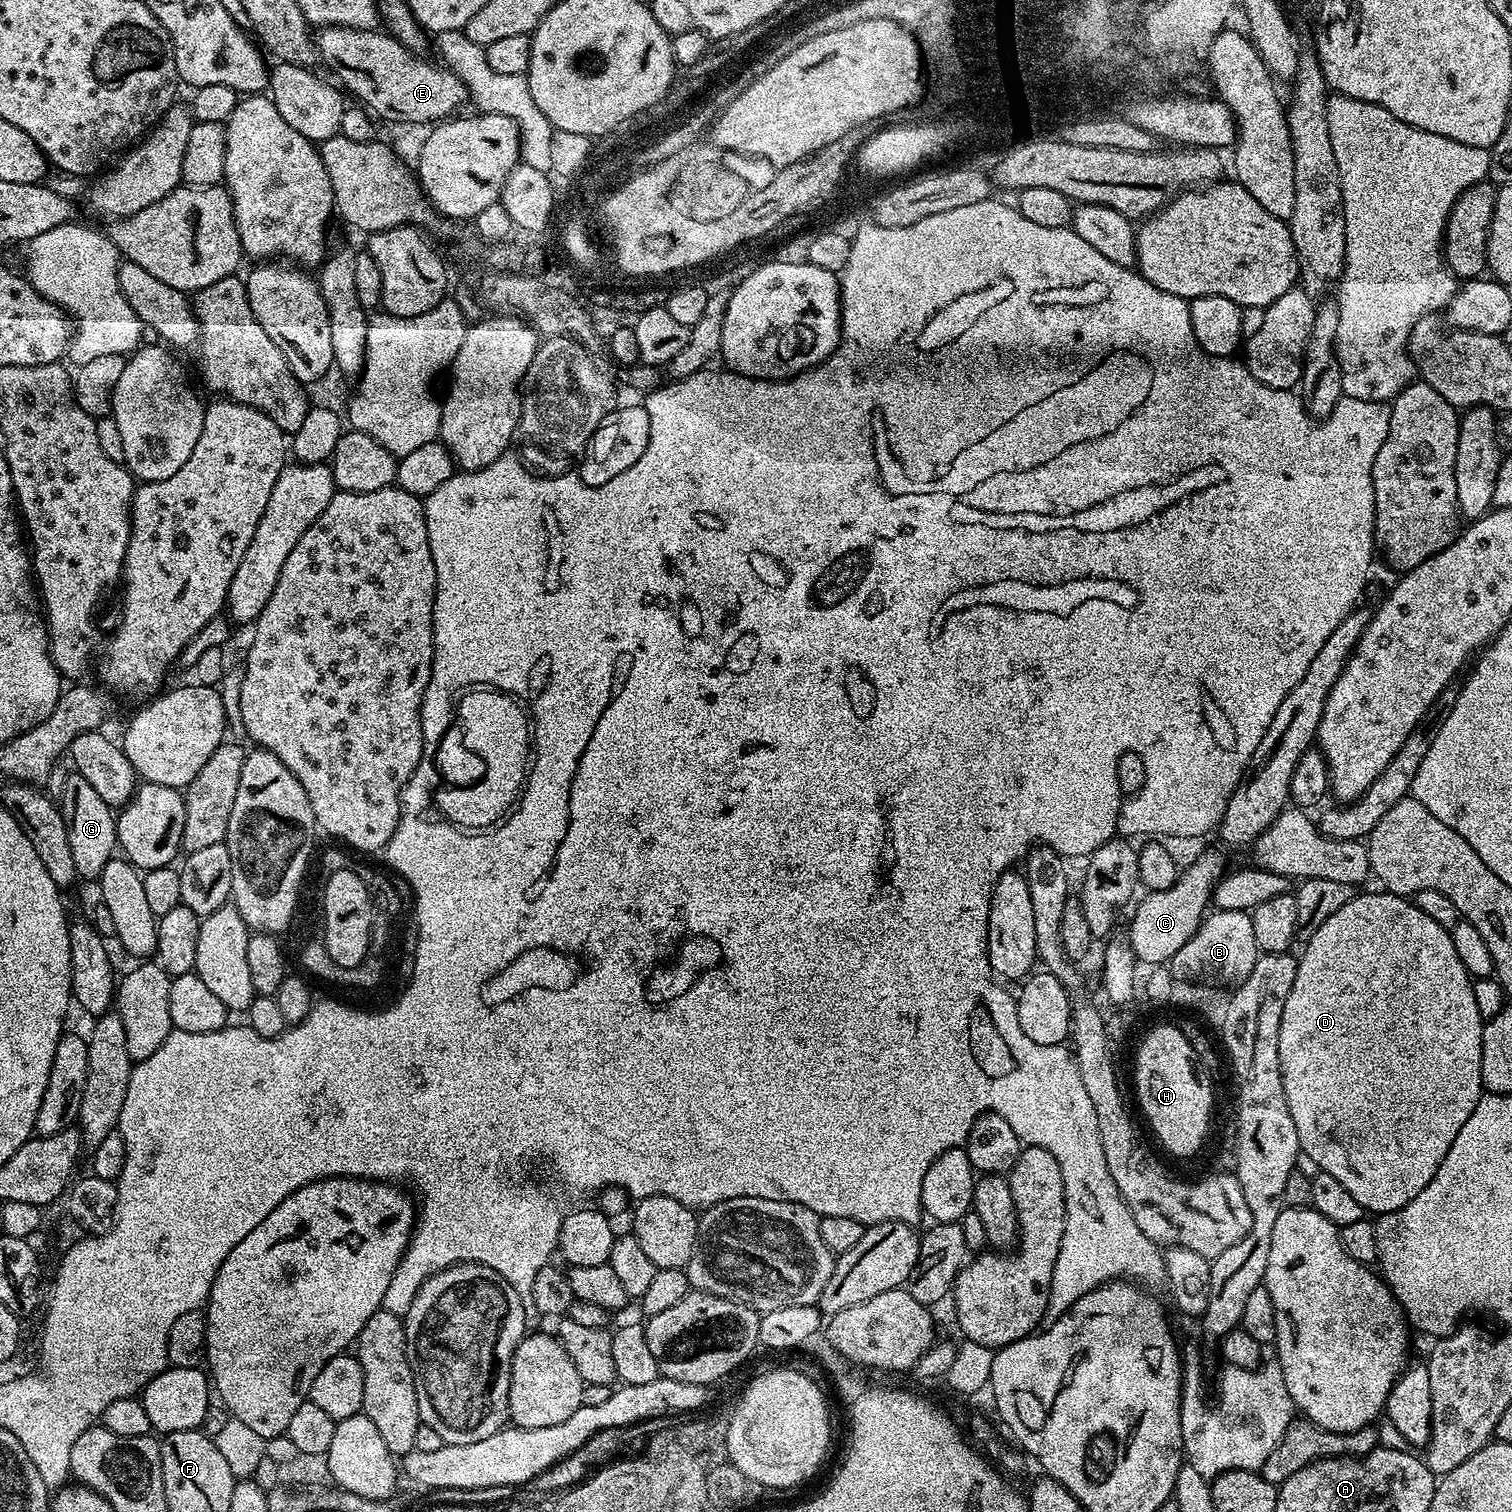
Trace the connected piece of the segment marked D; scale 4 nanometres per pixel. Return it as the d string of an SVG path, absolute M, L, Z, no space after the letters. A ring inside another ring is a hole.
M1387 890L1379 891L1364 892L1361 896L1360 893L1353 895L1352 900L1346 902L1346 906L1342 906L1342 910L1334 910L1334 914L1330 914L1330 918L1326 918L1326 922L1322 922L1322 926L1318 926L1318 930L1314 930L1314 934L1303 945L1304 953L1299 953L1296 961L1294 986L1290 986L1286 1006L1282 1006L1282 1026L1278 1030L1278 1058L1282 1070L1282 1086L1286 1090L1286 1106L1290 1106L1290 1118L1294 1118L1294 1130L1298 1130L1301 1153L1305 1157L1309 1156L1317 1164L1315 1167L1319 1171L1330 1174L1330 1178L1338 1178L1338 1182L1342 1182L1342 1186L1346 1186L1346 1190L1350 1190L1351 1196L1364 1207L1365 1213L1392 1212L1392 1214L1396 1214L1411 1200L1418 1198L1418 1194L1422 1194L1422 1190L1426 1190L1426 1182L1430 1182L1430 1178L1434 1178L1438 1166L1442 1166L1442 1158L1446 1158L1446 1150L1450 1150L1450 1146L1454 1146L1454 1138L1458 1138L1458 1130L1462 1130L1466 1118L1470 1118L1470 1114L1474 1114L1474 1106L1478 1106L1481 1096L1485 1095L1482 1082L1482 1030L1486 1022L1478 1014L1478 1005L1474 1003L1474 990L1472 989L1473 977L1468 975L1466 966L1462 966L1458 953L1454 951L1451 931L1438 926L1438 922L1434 922L1434 918L1422 914L1422 910L1418 910L1418 906L1411 899L1395 896Z

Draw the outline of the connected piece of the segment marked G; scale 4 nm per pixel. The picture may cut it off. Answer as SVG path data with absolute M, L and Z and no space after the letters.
M78 774L64 784L64 789L58 795L60 813L66 822L66 838L70 841L70 854L74 858L77 877L95 881L106 870L106 862L110 862L117 855L118 841L116 839L117 813L109 804L102 802L102 798Z

